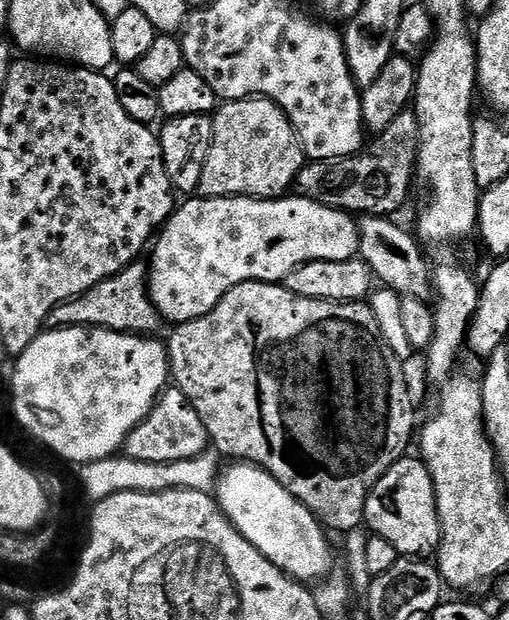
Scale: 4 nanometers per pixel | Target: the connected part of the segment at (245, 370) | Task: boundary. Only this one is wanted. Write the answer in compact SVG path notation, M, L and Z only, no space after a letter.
M251 280L231 288L218 302L218 306L210 310L210 314L185 324L177 324L171 331L172 337L166 340L171 379L175 387L180 388L186 398L190 398L194 410L198 410L198 418L202 418L202 426L206 426L211 447L229 461L264 468L290 495L304 503L325 529L333 528L339 534L345 534L361 527L365 523L364 511L370 490L378 478L382 478L382 474L394 466L394 462L405 459L407 452L404 451L411 440L413 443L418 428L416 412L412 409L412 396L408 393L408 380L404 377L405 365L388 349L380 335L371 303L302 298L285 288L283 283L264 284L260 280Z

